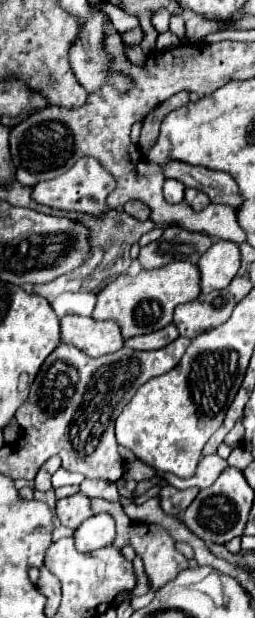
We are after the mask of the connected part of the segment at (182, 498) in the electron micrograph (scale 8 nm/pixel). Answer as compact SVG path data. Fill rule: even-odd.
M165 484L165 486L161 486L161 492L159 492L159 504L161 504L165 514L177 516L177 514L183 514L187 510L187 506L193 502L197 492L199 492L197 488L177 490L177 488Z

